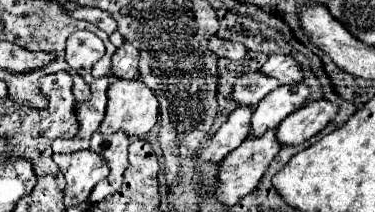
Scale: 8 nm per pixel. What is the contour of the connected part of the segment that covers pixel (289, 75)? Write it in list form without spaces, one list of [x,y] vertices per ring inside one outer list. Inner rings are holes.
[[[283,53],[269,55],[269,59],[261,67],[261,71],[269,77],[275,77],[281,85],[291,85],[291,83],[303,81],[301,65],[291,55],[283,55]]]

